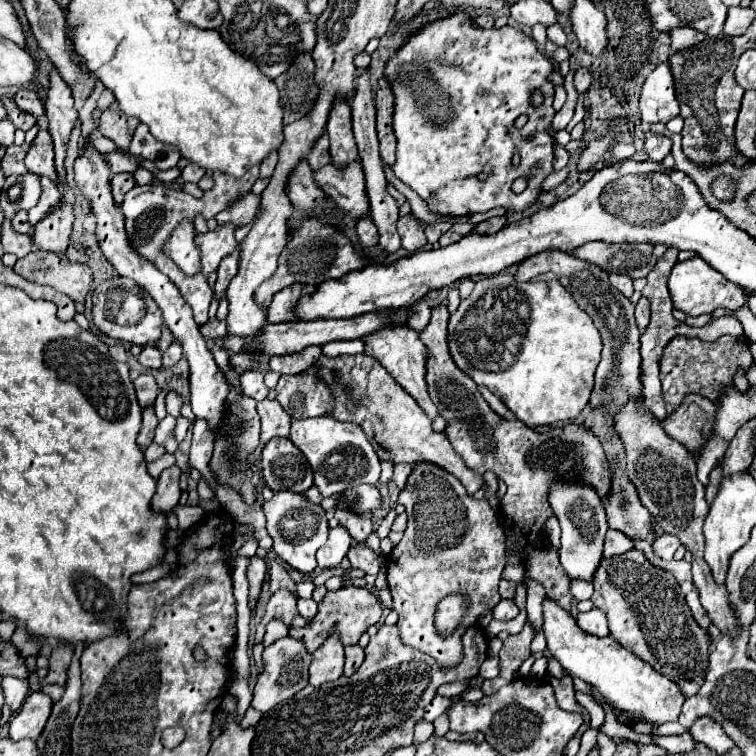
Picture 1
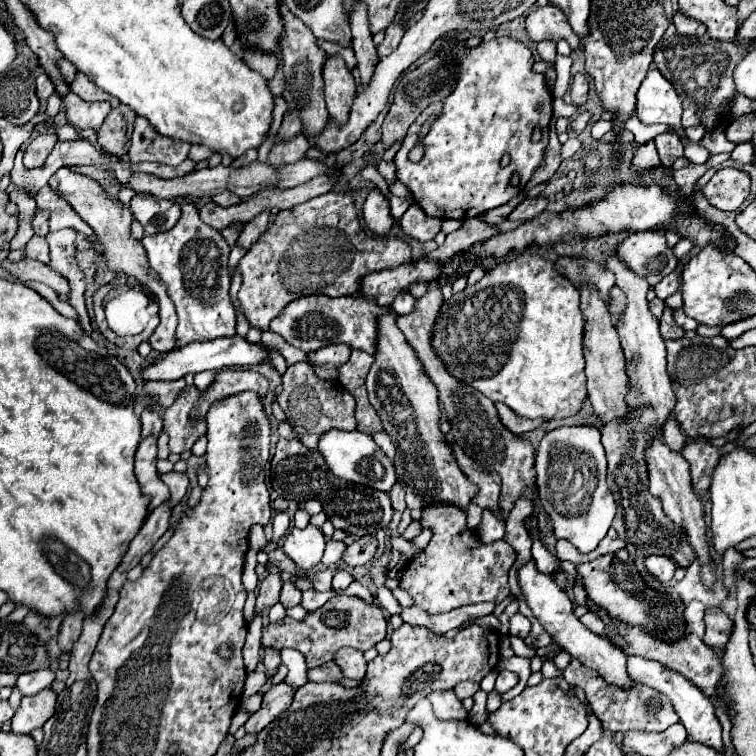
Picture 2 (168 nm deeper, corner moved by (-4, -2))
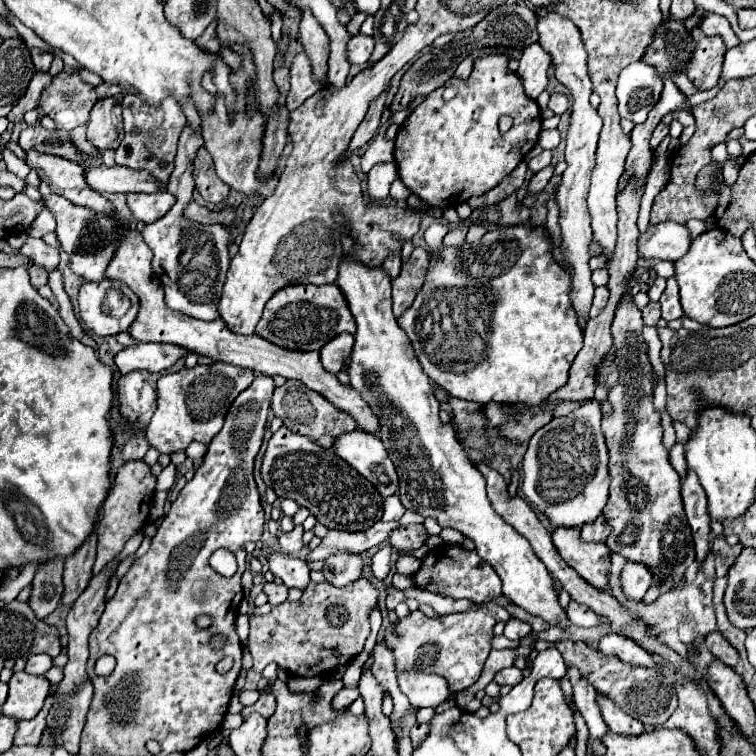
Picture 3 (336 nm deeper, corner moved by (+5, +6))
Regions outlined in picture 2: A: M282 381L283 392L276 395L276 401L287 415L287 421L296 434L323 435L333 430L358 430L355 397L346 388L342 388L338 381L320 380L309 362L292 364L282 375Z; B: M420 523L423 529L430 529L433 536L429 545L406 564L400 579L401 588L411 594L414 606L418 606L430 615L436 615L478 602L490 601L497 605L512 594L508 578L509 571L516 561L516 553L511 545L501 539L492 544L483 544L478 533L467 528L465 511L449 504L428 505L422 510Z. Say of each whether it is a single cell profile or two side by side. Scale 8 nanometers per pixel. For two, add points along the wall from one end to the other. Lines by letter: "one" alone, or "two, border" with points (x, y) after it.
A: one
B: one

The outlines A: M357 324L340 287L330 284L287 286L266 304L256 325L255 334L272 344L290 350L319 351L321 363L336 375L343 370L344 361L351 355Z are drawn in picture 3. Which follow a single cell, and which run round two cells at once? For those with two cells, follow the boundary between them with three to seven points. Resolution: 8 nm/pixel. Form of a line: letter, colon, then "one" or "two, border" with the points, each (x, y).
A: two, border (353, 335), (347, 332), (338, 333), (319, 351)

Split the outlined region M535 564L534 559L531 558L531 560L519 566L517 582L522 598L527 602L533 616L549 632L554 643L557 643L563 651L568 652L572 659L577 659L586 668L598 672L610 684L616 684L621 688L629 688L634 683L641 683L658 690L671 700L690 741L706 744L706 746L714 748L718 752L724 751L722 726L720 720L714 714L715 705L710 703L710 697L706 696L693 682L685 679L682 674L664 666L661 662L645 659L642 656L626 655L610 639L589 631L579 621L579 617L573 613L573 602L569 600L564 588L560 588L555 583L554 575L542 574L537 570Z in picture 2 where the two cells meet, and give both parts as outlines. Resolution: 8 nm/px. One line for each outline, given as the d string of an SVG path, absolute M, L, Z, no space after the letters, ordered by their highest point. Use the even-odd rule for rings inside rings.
M531 558L531 560L519 566L519 569L517 569L517 582L519 583L522 598L527 602L533 616L549 632L553 642L557 643L563 651L568 652L572 659L577 659L586 668L598 672L610 684L616 684L621 688L629 688L630 685L633 685L634 680L627 673L627 655L610 639L589 631L579 621L579 617L573 613L573 602L569 600L564 588L560 588L555 583L554 575L542 574L537 570L535 564L534 559Z
M627 655L627 673L634 683L641 683L658 690L667 696L675 707L675 712L679 715L680 722L685 727L690 741L706 744L718 752L724 751L722 744L722 726L720 720L714 714L715 705L710 703L710 697L706 696L701 689L697 688L693 682L685 679L682 674L674 671L661 662L645 659L642 656Z

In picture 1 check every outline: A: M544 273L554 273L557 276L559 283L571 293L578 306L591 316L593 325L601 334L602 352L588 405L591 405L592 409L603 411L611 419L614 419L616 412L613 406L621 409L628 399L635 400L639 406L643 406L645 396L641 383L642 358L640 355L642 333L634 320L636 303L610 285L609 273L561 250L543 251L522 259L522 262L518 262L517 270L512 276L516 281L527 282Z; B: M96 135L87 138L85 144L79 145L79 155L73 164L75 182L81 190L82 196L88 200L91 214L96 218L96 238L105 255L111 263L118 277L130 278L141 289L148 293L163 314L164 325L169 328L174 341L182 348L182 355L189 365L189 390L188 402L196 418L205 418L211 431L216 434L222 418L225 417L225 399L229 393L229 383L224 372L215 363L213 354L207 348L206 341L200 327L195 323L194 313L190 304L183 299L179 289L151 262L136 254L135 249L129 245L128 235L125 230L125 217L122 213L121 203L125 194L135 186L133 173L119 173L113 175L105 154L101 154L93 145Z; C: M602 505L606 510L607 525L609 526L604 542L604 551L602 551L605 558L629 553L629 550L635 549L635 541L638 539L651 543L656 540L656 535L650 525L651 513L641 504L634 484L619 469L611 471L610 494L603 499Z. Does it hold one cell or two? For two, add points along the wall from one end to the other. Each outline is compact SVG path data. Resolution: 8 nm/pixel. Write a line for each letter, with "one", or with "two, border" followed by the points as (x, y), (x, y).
A: one
B: two, border (113, 175), (110, 178), (112, 198), (120, 205)
C: two, border (609, 529), (618, 529), (634, 541)

